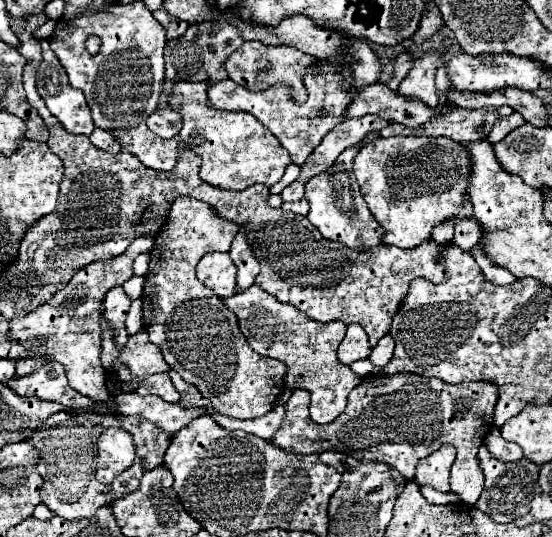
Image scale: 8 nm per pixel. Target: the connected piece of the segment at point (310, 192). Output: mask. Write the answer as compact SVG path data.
M349 147L337 157L337 163L329 167L325 173L315 175L305 187L305 199L311 205L307 219L315 225L325 239L341 241L353 251L367 251L375 249L383 243L383 227L371 217L363 195L359 193L359 185L353 175L353 157L357 155L359 147Z

